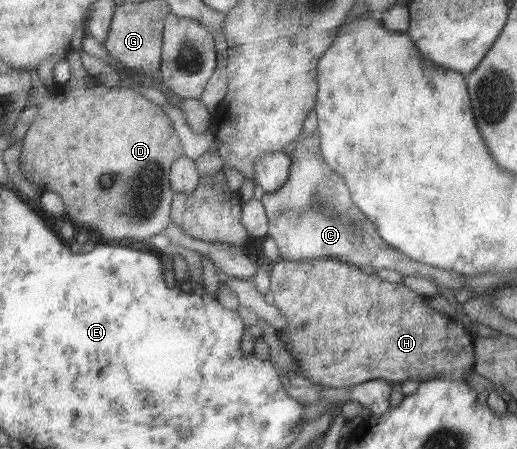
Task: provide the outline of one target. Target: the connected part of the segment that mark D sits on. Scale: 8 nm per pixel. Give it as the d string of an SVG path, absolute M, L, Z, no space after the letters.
M86 67L79 72L79 80L73 78L69 84L67 84L67 90L64 90L63 94L54 93L53 88L45 86L41 82L41 78L37 77L35 82L35 100L37 104L41 106L41 113L33 127L28 132L28 135L24 139L24 147L22 150L22 171L26 175L26 178L34 181L42 186L47 191L55 191L66 200L67 206L71 216L75 222L85 222L85 224L91 224L93 228L99 230L101 236L107 236L109 240L125 240L125 238L135 238L135 240L145 240L149 242L150 238L157 236L157 234L166 233L167 228L171 226L171 222L174 220L174 200L178 195L174 189L173 181L171 180L173 167L179 160L183 159L186 152L186 145L182 140L182 136L179 134L178 128L175 126L174 120L171 116L167 115L167 111L160 104L157 104L154 100L147 98L143 93L133 89L131 86L125 84L121 86L110 87L102 84L91 85L92 74L86 69Z

